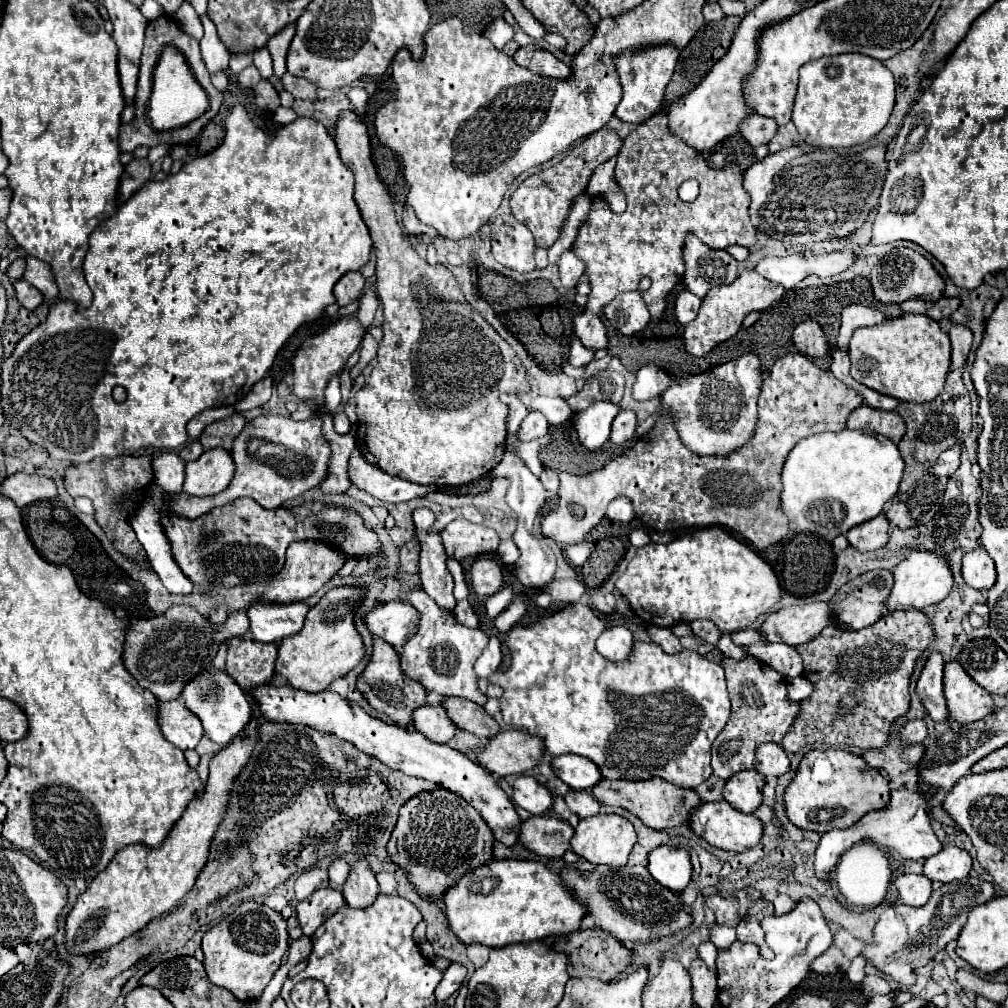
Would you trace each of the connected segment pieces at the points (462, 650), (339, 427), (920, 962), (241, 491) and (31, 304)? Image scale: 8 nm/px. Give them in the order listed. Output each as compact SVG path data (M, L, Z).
M412 590L408 594L408 600L420 612L420 628L412 636L412 640L408 640L406 646L400 650L402 672L408 678L418 680L428 692L436 692L442 698L458 696L484 706L488 698L478 688L474 662L488 644L486 632L480 628L468 628L460 624L452 612L438 608L436 602L424 590Z
M344 412L334 414L334 430L338 434L348 434L350 432L350 420L348 420L348 416Z
M968 876L960 882L948 882L942 884L938 890L934 890L928 904L924 904L922 908L910 906L886 908L886 912L880 916L874 928L874 944L862 944L848 930L838 928L832 946L842 950L842 954L848 960L856 958L858 954L864 954L868 962L874 962L878 966L878 970L890 974L896 982L910 986L914 984L914 968L926 966L940 950L944 950L944 946L960 934L968 912L978 904L986 904L994 896L996 896L994 884L982 878Z
M314 412L308 420L302 422L274 414L258 416L250 420L240 436L234 440L232 458L236 464L236 472L224 492L204 498L180 492L174 494L170 508L176 514L184 514L186 518L198 518L216 506L230 504L230 500L244 496L256 500L264 508L278 508L282 506L282 502L302 496L312 488L318 488L330 474L330 444L322 436L322 416Z
M18 280L14 282L14 292L16 292L16 300L26 308L26 310L34 310L40 302L42 302L42 294L30 286L26 280Z

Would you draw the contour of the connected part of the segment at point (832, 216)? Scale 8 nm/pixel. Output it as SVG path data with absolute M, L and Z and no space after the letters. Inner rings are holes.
M793 146L776 154L768 154L764 160L752 164L744 174L744 190L752 198L752 224L760 232L794 246L848 236L866 222L868 212L878 204L884 174L884 146L868 148L864 152L804 152Z

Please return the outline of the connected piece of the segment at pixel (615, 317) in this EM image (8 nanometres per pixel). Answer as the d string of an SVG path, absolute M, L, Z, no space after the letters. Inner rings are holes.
M638 292L618 294L616 300L604 308L604 314L606 320L626 336L642 332L650 322L650 312Z

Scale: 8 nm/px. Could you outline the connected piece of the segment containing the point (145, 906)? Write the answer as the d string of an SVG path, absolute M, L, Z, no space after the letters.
M252 698L252 720L244 728L244 734L234 738L226 748L214 754L210 760L210 774L206 788L198 794L174 824L162 846L146 848L144 844L130 844L116 852L114 860L90 882L86 892L78 896L76 906L66 918L66 946L74 954L94 954L106 950L120 940L142 930L150 920L168 912L198 878L198 872L206 866L206 856L210 854L210 838L222 824L226 814L226 800L230 800L230 788L244 770L250 752L258 742L258 720L262 712L258 702Z

